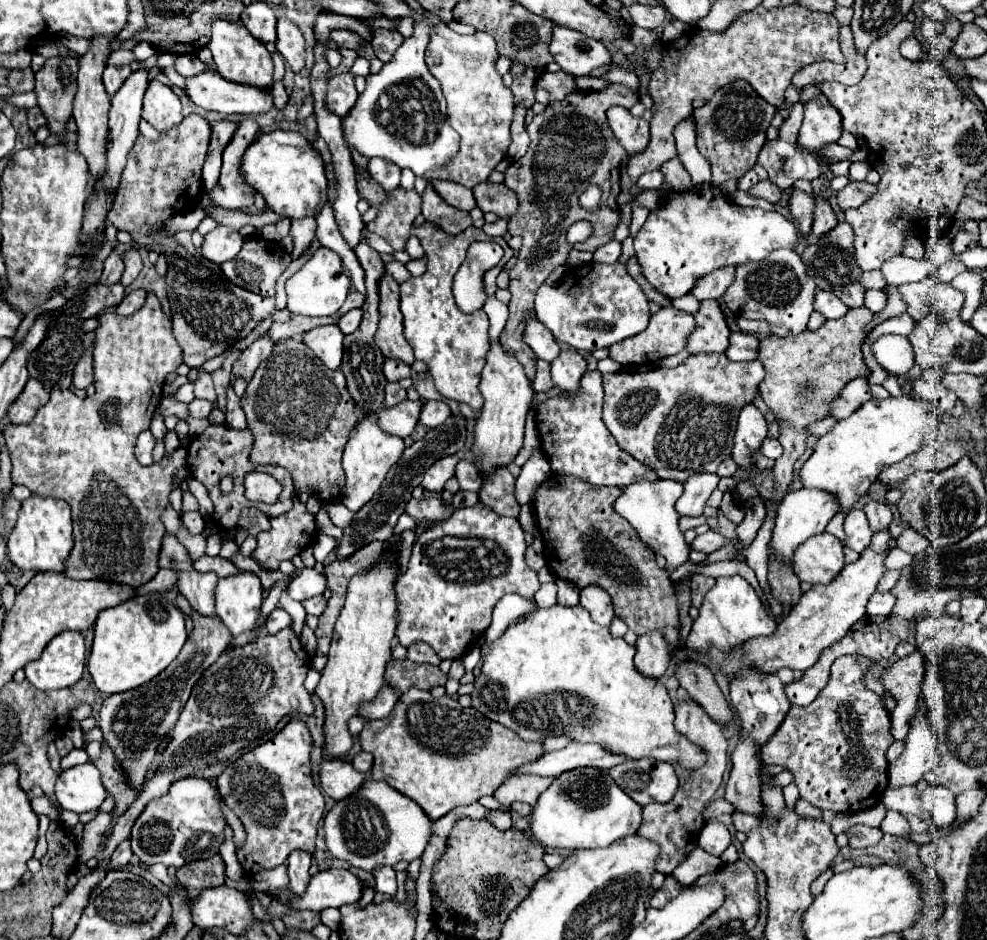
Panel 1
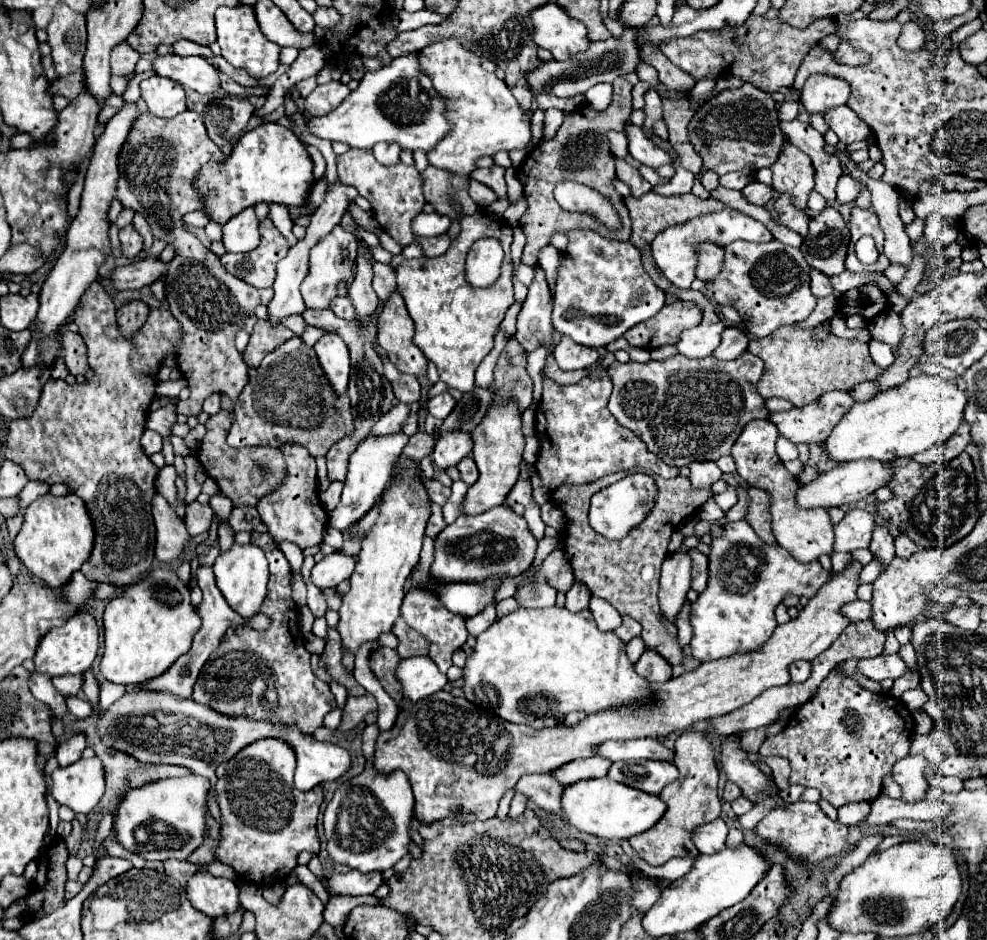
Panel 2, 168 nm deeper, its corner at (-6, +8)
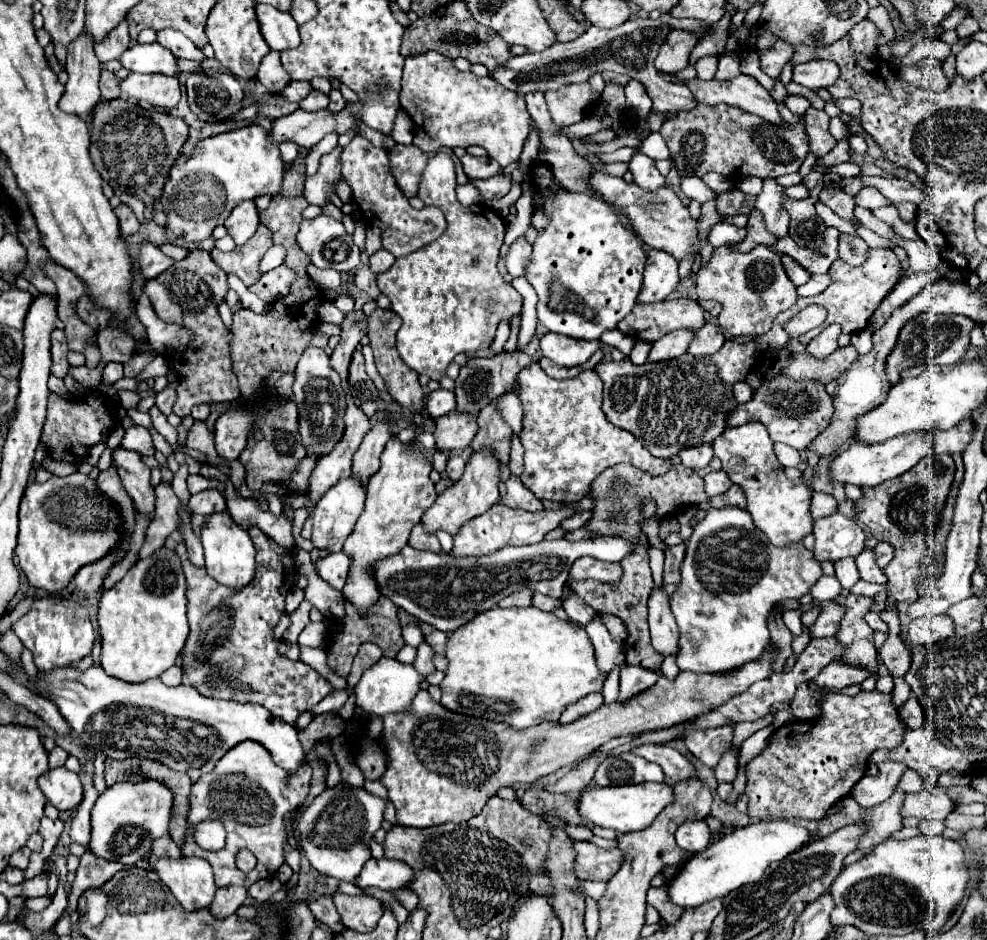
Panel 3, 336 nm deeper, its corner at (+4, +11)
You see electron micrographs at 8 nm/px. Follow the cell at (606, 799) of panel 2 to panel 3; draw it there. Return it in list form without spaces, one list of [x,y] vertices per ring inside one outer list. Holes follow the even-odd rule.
[[[644,782],[634,786],[608,786],[608,788],[590,788],[582,794],[578,810],[592,824],[612,828],[618,834],[636,832],[648,828],[654,818],[674,802],[674,792],[668,782]]]

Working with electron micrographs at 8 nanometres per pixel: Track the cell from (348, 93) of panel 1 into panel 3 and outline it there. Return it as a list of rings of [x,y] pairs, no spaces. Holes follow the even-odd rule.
[[[312,90],[302,102],[300,102],[300,108],[302,110],[324,110],[328,106],[328,96],[318,92],[318,90]]]

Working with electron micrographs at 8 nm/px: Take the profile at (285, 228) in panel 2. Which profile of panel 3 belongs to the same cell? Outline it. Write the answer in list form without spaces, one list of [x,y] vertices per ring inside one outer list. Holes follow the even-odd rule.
[[[272,246],[264,258],[262,258],[262,264],[260,264],[260,274],[266,274],[274,268],[278,268],[282,262],[284,262],[284,256],[286,256],[286,250],[282,246]]]

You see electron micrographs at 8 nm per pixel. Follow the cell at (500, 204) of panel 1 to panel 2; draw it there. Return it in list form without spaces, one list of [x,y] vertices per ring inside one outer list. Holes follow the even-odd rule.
[[[490,167],[490,169],[474,169],[474,175],[470,175],[472,179],[484,183],[486,187],[490,187],[498,199],[506,197],[506,181],[504,181],[504,167]]]

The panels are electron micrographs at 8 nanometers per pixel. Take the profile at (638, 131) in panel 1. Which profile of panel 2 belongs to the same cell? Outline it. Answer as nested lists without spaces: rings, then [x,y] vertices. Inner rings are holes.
[[[626,123],[624,127],[626,139],[628,139],[628,151],[634,159],[638,159],[642,165],[648,165],[652,169],[670,163],[670,157],[658,147],[654,145],[654,141],[634,123]]]

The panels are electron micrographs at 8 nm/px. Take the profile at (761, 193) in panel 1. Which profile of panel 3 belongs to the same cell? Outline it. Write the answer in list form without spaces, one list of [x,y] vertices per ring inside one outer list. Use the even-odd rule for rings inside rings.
[[[740,190],[724,192],[716,198],[716,210],[720,216],[732,216],[738,212],[742,202],[744,202],[744,192],[740,192]]]

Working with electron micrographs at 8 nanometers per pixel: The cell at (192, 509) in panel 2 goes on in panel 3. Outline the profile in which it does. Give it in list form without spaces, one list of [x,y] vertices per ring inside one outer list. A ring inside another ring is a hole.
[[[202,490],[190,498],[190,508],[192,508],[192,514],[208,516],[212,512],[224,512],[226,500],[218,490]]]

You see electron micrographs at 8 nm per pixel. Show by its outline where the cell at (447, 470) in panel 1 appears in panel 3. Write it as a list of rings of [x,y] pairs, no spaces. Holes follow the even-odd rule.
[[[450,412],[446,416],[436,418],[434,422],[434,438],[438,448],[446,450],[464,450],[470,446],[478,432],[476,414],[466,412]]]

